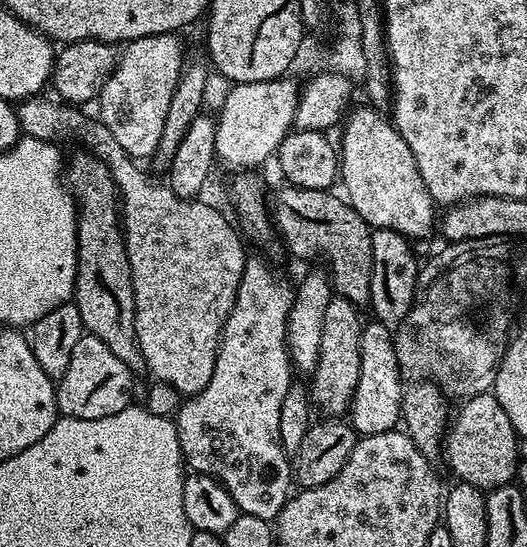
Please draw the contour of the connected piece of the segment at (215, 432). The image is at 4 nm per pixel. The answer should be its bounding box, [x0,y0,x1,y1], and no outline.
[174,257,295,521]

